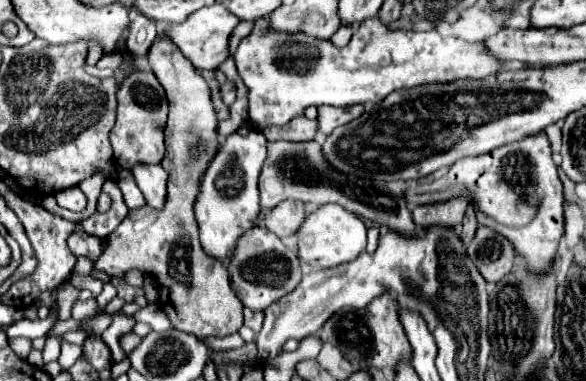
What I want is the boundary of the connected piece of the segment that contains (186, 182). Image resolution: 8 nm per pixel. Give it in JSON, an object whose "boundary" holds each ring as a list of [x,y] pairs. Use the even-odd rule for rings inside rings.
{"boundary":[[[158,38],[152,44],[148,52],[148,64],[152,72],[156,74],[156,78],[160,80],[160,84],[164,86],[168,104],[170,104],[170,118],[166,124],[166,156],[162,160],[164,170],[170,174],[166,206],[160,212],[158,210],[130,210],[128,216],[122,220],[122,224],[108,236],[108,248],[94,262],[94,270],[106,272],[118,278],[122,278],[124,272],[130,268],[146,270],[156,278],[158,286],[164,286],[168,290],[168,302],[174,308],[174,312],[168,314],[168,318],[172,316],[170,322],[176,330],[192,332],[200,340],[206,340],[208,336],[230,336],[238,332],[244,324],[242,302],[236,298],[236,294],[230,288],[224,262],[204,254],[204,248],[200,246],[200,240],[198,240],[198,226],[196,226],[194,212],[192,212],[192,204],[198,194],[198,180],[218,150],[218,140],[216,140],[218,120],[216,120],[214,106],[210,100],[210,88],[204,82],[204,78],[194,70],[194,66],[184,58],[184,54],[180,54],[180,50],[168,38]]]}

